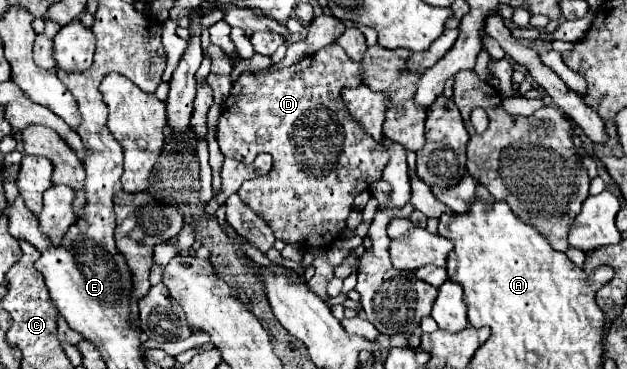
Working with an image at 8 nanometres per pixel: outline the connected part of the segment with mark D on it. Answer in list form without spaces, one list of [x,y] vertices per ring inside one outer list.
[[[337,43],[269,75],[245,71],[233,83],[231,95],[225,99],[223,113],[219,117],[219,149],[225,157],[233,157],[243,163],[251,163],[259,153],[269,153],[273,157],[273,169],[265,177],[245,181],[239,189],[239,197],[271,225],[277,239],[285,243],[301,243],[305,249],[329,247],[343,235],[355,195],[381,179],[381,171],[389,161],[389,155],[385,155],[385,149],[349,117],[341,103],[341,91],[345,87],[361,84],[361,63],[349,61],[347,53],[341,51]]]

